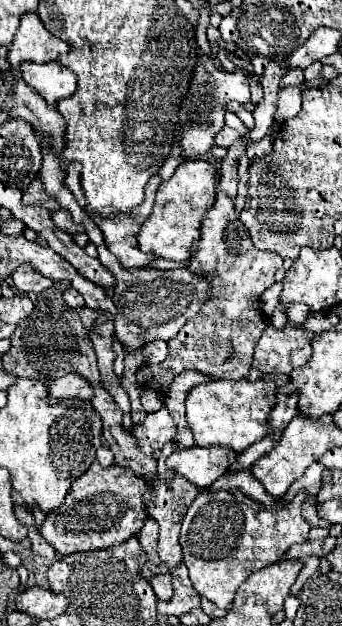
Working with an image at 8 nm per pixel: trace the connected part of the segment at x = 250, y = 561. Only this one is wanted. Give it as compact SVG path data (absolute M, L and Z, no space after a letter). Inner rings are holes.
M202 491L188 507L180 531L182 557L194 589L220 609L226 609L232 603L236 589L248 579L250 573L280 561L292 545L304 543L310 531L310 525L300 515L306 499L304 491L300 491L282 511L254 509L240 501L234 501L230 507L222 509L220 503L228 503L230 499L232 495L228 493Z

